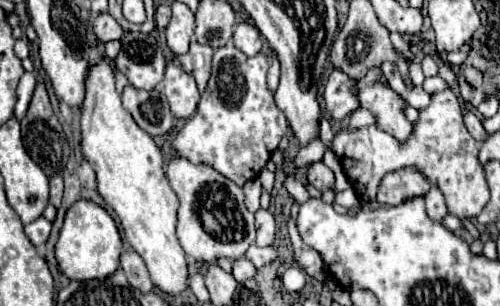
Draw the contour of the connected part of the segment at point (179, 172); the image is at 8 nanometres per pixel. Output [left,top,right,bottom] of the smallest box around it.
[166,156,254,262]

